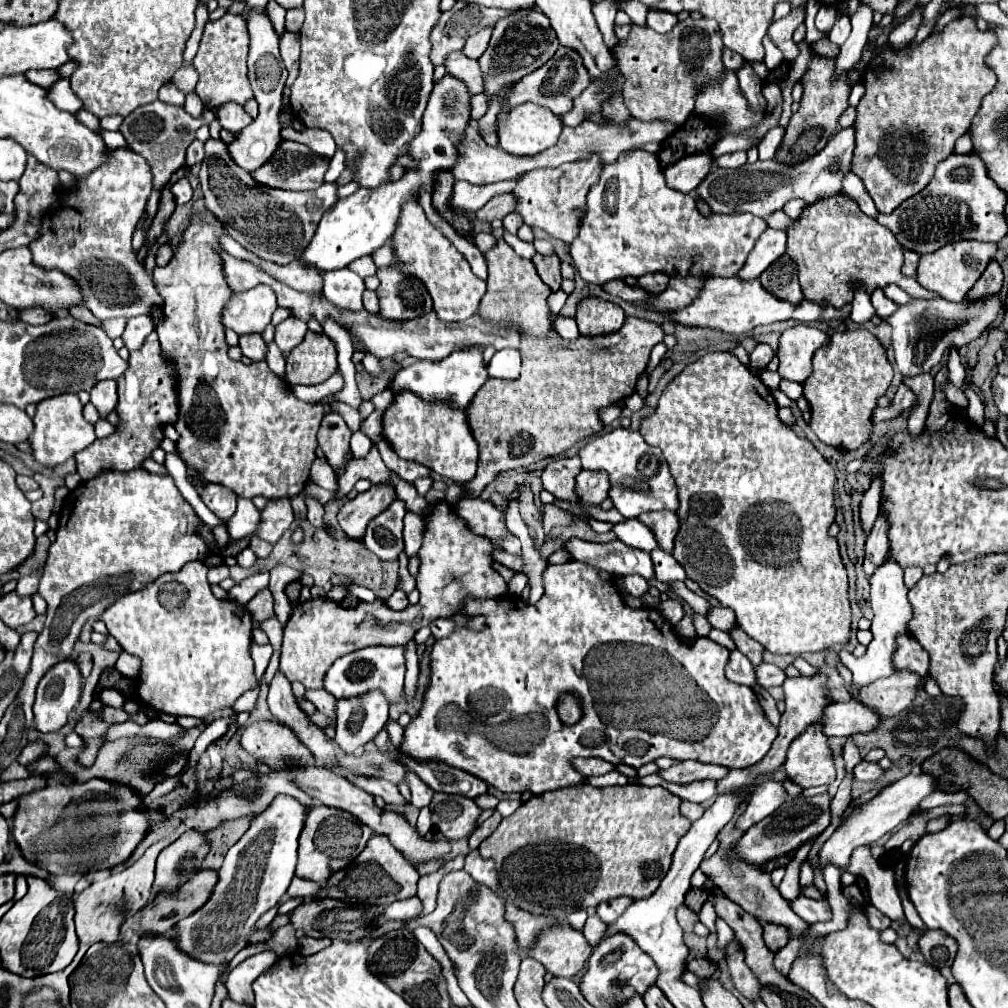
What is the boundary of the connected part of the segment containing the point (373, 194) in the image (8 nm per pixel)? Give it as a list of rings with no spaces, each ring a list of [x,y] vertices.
[[[445,74],[441,80],[435,82],[429,104],[423,114],[423,126],[419,136],[415,136],[407,144],[407,156],[411,156],[417,166],[405,168],[405,174],[397,182],[385,182],[377,186],[375,190],[361,188],[355,194],[341,198],[335,208],[323,216],[319,222],[319,228],[303,252],[301,260],[305,264],[313,264],[323,272],[329,270],[339,270],[345,268],[349,262],[373,254],[377,248],[381,248],[397,230],[399,216],[401,216],[401,206],[411,200],[419,200],[421,190],[427,190],[433,194],[437,176],[441,172],[451,172],[455,164],[463,158],[459,148],[459,140],[465,136],[465,128],[471,124],[471,92],[469,88],[455,76]]]

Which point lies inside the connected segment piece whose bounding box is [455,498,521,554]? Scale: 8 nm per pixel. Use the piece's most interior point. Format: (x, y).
(483, 519)

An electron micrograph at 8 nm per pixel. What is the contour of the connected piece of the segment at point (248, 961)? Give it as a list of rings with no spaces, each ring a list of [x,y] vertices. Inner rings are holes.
[[[263,950],[255,956],[249,956],[245,958],[241,964],[237,964],[229,976],[227,976],[227,992],[233,1000],[237,1002],[245,1002],[245,1004],[251,1004],[253,996],[251,996],[251,982],[261,974],[265,972],[271,964],[275,964],[277,960],[277,954],[273,950]]]

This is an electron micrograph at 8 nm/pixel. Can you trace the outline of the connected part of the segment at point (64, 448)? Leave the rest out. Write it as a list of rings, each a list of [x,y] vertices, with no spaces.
[[[63,394],[63,396],[41,400],[37,404],[37,414],[33,418],[35,430],[29,436],[29,440],[31,440],[31,446],[33,446],[33,456],[43,466],[63,464],[67,458],[75,456],[75,452],[87,448],[95,440],[93,424],[89,424],[83,418],[81,410],[83,410],[83,404],[79,402],[77,394]]]

